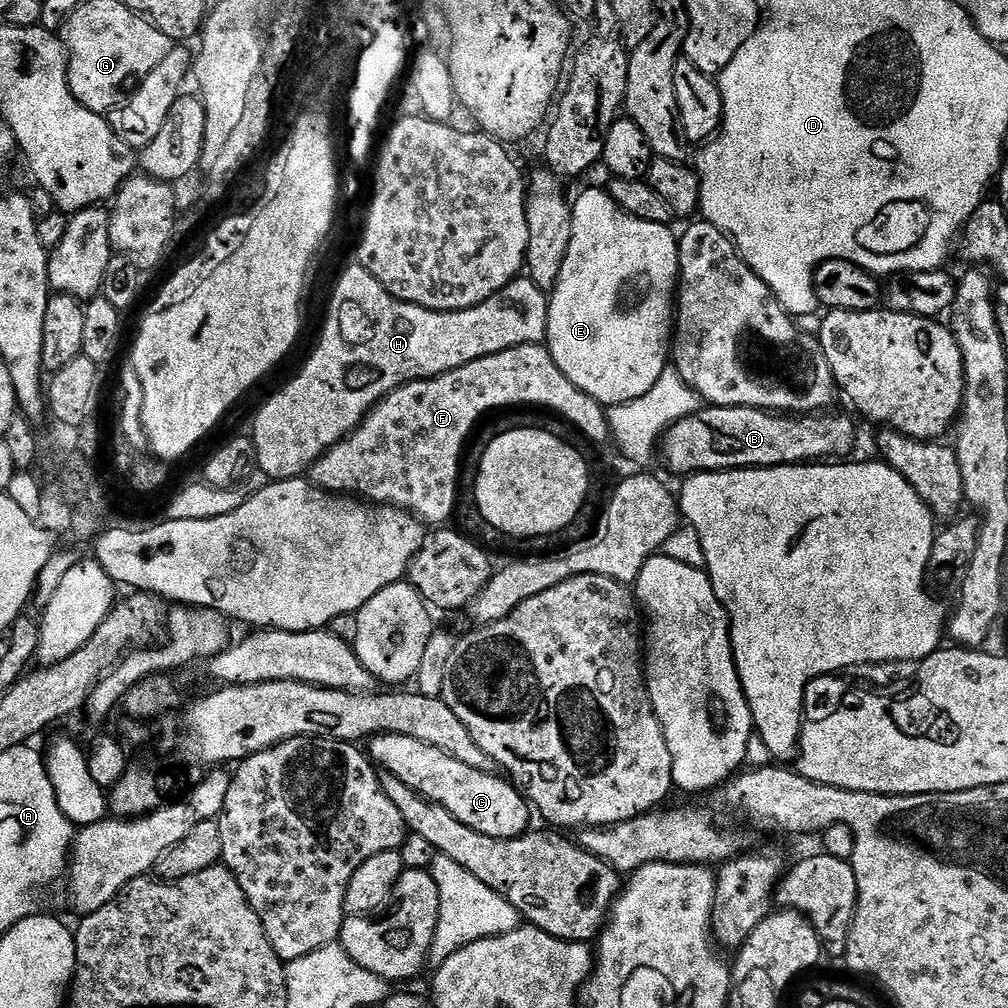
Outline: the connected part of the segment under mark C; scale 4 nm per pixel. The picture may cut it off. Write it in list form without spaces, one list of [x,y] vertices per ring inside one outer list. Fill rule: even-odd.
[[[402,734],[373,736],[367,741],[366,752],[377,769],[394,774],[394,778],[406,782],[418,794],[450,810],[462,826],[470,826],[478,834],[513,840],[529,831],[530,805],[520,789],[501,775],[474,770],[474,766],[465,766],[458,758],[450,758],[450,754],[434,746]]]

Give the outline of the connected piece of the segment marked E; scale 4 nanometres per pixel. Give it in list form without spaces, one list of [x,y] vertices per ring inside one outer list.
[[[603,187],[588,188],[581,194],[572,204],[572,233],[570,234],[570,246],[566,250],[566,262],[562,262],[562,274],[558,274],[558,282],[556,287],[550,293],[548,301],[548,335],[546,337],[546,347],[548,353],[554,358],[554,362],[558,366],[558,370],[562,370],[562,374],[566,374],[566,378],[570,378],[570,382],[574,382],[574,386],[578,386],[578,390],[582,390],[590,398],[594,398],[603,406],[611,406],[614,404],[625,404],[634,398],[642,398],[642,394],[646,394],[646,390],[650,390],[650,386],[654,386],[654,382],[658,382],[658,378],[663,374],[665,368],[670,364],[670,349],[674,339],[674,305],[678,300],[678,285],[680,283],[680,245],[678,243],[677,233],[672,233],[673,229],[667,224],[655,224],[654,222],[642,222],[642,218],[634,218],[630,214],[623,212],[612,197],[608,195]]]

